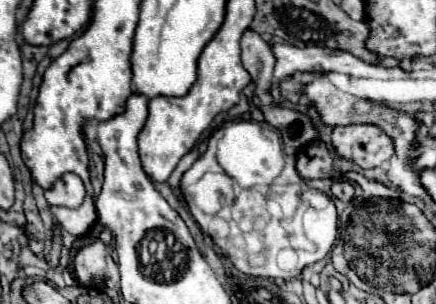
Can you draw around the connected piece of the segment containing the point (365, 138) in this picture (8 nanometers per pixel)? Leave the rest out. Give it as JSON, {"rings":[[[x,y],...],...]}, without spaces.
{"rings":[[[345,125],[335,127],[331,141],[341,157],[359,167],[379,167],[395,153],[393,139],[377,125]]]}

